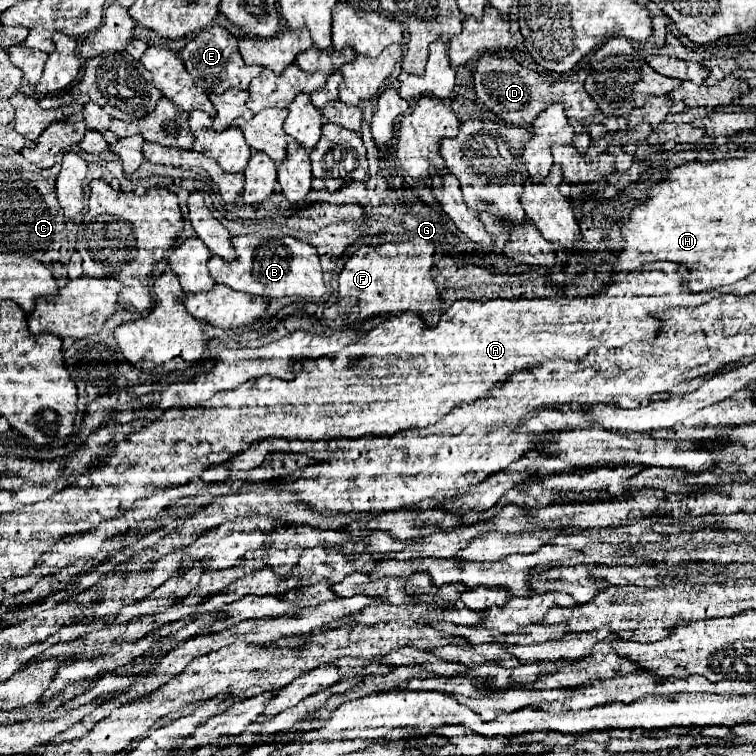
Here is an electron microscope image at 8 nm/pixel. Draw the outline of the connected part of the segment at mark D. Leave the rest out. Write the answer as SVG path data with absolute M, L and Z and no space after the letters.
M481 55L475 61L473 71L473 87L477 91L479 101L497 115L501 121L509 121L515 125L531 125L531 119L549 107L551 103L569 105L569 117L575 117L581 125L601 123L605 115L599 111L597 103L583 87L583 79L587 77L585 63L577 65L575 71L567 71L565 75L555 75L553 71L537 71L531 65L523 65L515 57L499 57L499 55Z

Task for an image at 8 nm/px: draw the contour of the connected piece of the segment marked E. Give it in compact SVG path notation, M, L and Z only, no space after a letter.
M213 25L211 29L203 29L195 39L191 39L183 51L181 51L185 69L191 73L195 83L203 87L205 93L217 93L221 95L223 91L231 87L247 89L251 79L255 79L261 73L259 65L247 65L237 49L237 37L233 37L227 29L221 25Z

